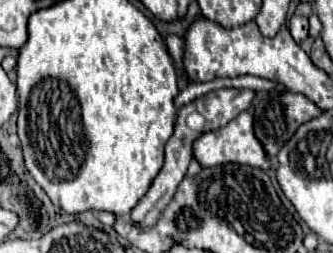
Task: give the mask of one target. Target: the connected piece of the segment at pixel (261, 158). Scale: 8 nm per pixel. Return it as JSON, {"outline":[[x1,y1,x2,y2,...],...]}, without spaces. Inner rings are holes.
{"outline":[[242,112,238,114,226,128,208,132,206,136,200,136,194,142,194,158,204,166,218,166,218,164,228,164,228,162,236,162,236,164,248,164,254,168,262,168,262,170,270,170,272,162,266,156,264,146,258,142,258,138,254,136,254,118,250,112]]}

